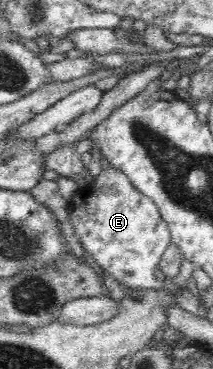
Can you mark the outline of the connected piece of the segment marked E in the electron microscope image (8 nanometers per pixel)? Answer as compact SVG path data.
M104 170L97 180L87 183L69 202L68 220L76 229L84 249L105 272L130 289L168 290L169 285L158 279L154 272L172 244L168 225L156 203L140 193L120 170Z

